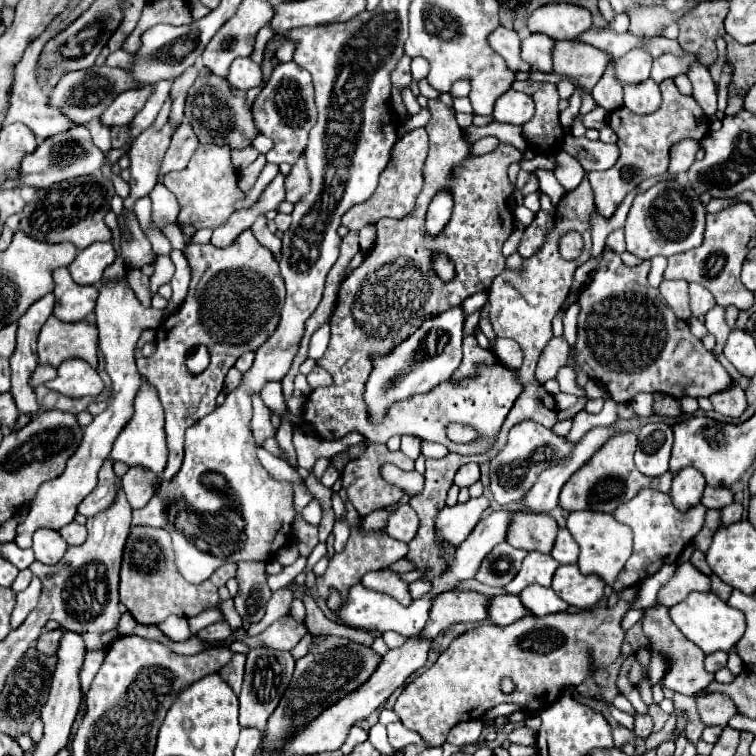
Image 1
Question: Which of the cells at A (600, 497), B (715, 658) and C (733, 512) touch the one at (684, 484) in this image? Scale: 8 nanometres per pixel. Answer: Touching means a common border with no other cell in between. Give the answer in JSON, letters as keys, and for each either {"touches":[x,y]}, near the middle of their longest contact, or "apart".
{"A":{"touches":[670,483]},"B":"apart","C":"apart"}

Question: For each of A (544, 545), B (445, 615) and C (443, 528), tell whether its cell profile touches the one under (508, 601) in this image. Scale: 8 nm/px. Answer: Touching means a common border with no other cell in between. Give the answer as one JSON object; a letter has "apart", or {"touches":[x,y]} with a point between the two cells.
{"A":"apart","B":{"touches":[487,608]},"C":"apart"}

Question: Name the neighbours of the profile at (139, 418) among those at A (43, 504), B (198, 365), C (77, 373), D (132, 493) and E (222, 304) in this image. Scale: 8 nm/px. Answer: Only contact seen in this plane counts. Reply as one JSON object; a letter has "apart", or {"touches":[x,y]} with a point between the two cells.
{"A":{"touches":[126,423]},"B":"apart","C":"apart","D":{"touches":[150,472]},"E":{"touches":[163,425]}}

